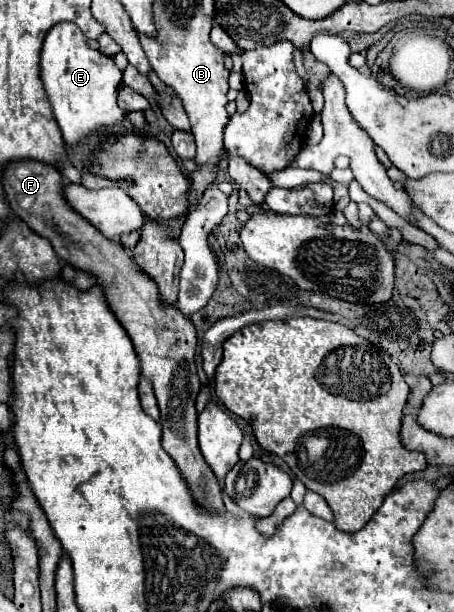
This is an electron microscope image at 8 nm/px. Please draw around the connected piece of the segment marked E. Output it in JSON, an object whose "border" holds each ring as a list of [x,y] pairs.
{"border":[[[57,23],[47,33],[41,49],[41,81],[67,147],[73,149],[93,131],[113,129],[125,121],[125,113],[117,105],[121,77],[123,73],[111,57],[87,47],[87,37],[77,25]]]}

